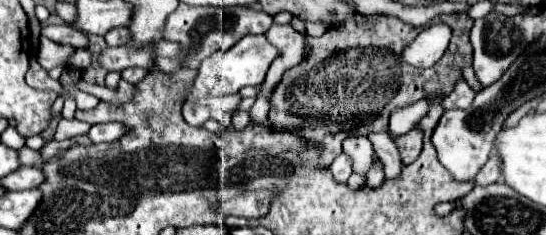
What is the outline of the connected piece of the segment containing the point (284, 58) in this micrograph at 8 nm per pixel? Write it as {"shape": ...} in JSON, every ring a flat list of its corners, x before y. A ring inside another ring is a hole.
{"shape":[[273,24,265,36,281,52,277,60,277,82,279,82,285,68,291,68,303,60,305,54,303,34,297,32,291,24,283,24,283,26]]}

